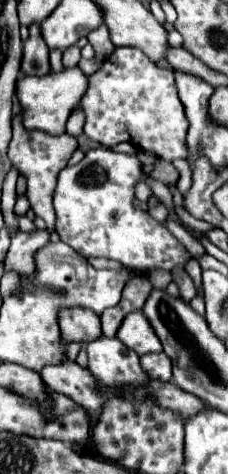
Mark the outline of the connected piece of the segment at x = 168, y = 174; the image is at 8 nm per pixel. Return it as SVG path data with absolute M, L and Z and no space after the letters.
M104 146L88 150L82 162L76 166L66 166L58 174L54 210L56 232L60 240L80 252L84 258L100 256L118 260L120 264L128 264L128 268L136 268L140 274L150 270L184 270L192 258L184 244L178 242L168 228L154 220L146 210L134 206L134 188L146 178L163 182L170 188L174 204L184 206L183 196L176 185L180 173L171 163L159 158L154 163L153 173L148 173L142 170L142 164L136 156L118 154Z

